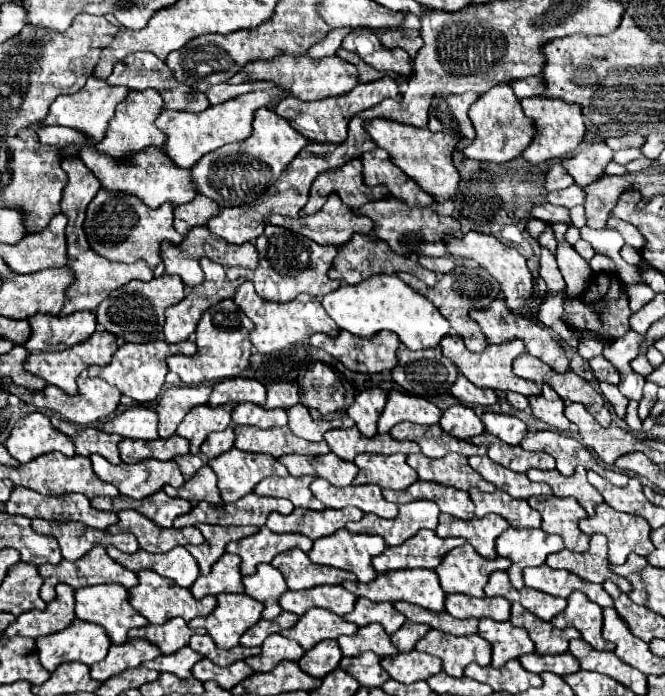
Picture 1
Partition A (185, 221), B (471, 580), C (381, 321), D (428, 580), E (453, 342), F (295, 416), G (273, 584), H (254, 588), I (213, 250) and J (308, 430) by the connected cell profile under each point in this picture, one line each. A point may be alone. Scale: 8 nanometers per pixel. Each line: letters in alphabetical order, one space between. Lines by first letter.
A
B
C
D
E
F J
G H
I

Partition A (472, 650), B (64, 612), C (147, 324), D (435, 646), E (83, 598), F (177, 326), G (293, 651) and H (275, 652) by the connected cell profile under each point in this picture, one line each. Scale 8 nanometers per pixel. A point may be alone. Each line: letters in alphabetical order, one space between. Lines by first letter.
A D
B
C
E
F
G H

